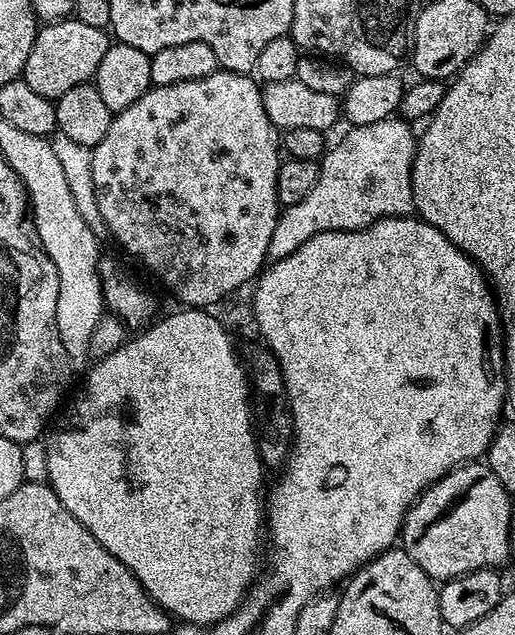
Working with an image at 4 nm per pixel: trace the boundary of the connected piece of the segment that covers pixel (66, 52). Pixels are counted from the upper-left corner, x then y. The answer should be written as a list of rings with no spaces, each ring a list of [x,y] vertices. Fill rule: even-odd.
[[[62,19],[42,24],[35,35],[35,43],[31,47],[31,55],[27,55],[27,63],[23,79],[27,87],[32,87],[38,95],[50,99],[62,97],[71,87],[92,82],[97,76],[97,68],[107,55],[111,37],[99,27],[91,27],[76,19]]]

